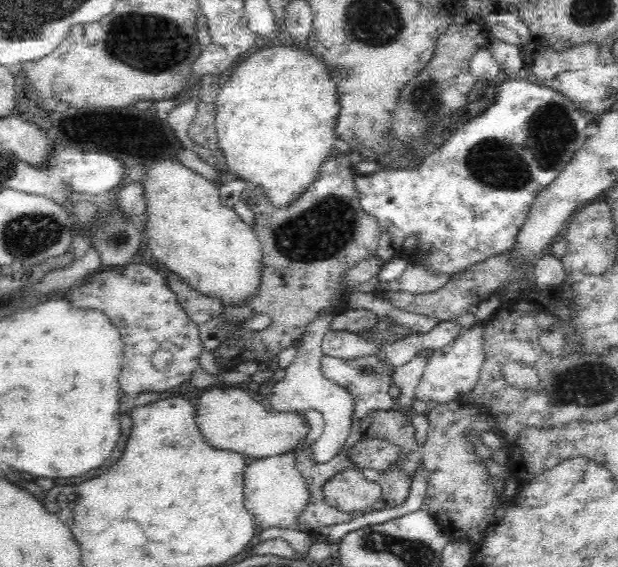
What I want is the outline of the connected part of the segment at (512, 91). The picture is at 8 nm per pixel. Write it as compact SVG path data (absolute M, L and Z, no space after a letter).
M521 75L502 82L497 88L495 102L491 106L472 120L469 120L467 124L463 124L454 134L451 134L449 138L444 140L443 144L433 153L421 158L419 164L415 164L407 169L387 169L371 175L358 173L354 178L355 188L365 211L378 220L381 240L383 242L391 242L391 244L399 242L399 246L401 246L401 238L414 236L416 238L416 247L413 250L413 254L407 256L406 263L408 265L417 264L431 274L438 272L438 274L445 275L453 280L458 275L465 274L475 264L484 263L485 260L489 260L493 256L513 249L517 242L517 234L519 234L521 226L525 224L537 196L545 188L548 188L549 184L559 176L559 172L569 164L569 161L573 158L575 152L583 146L591 131L592 128L590 128L587 118L579 112L579 108L571 100L568 100L565 96L560 95L559 92L551 88L535 84L528 76Z

